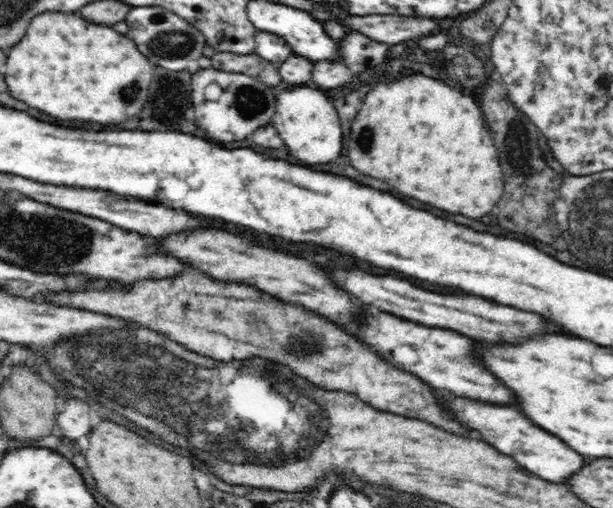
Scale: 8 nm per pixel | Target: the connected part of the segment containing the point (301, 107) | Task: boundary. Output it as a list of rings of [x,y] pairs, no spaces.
[[[296,85],[276,94],[276,107],[272,125],[285,141],[285,149],[292,157],[306,165],[330,163],[342,153],[342,127],[337,109],[333,106],[330,93],[316,91],[311,85]]]

